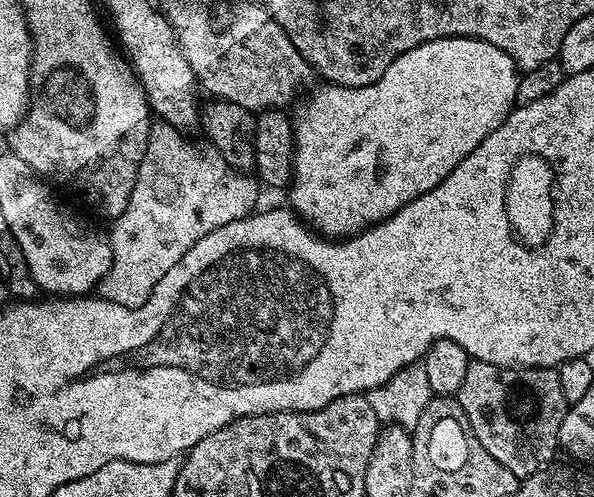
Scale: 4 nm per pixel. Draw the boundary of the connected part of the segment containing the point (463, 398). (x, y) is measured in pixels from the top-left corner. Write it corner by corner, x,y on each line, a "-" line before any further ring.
472,359
457,400
481,447
485,447
501,467
509,467
515,477
533,475
556,460
561,423
569,408
561,391
558,368
508,367

